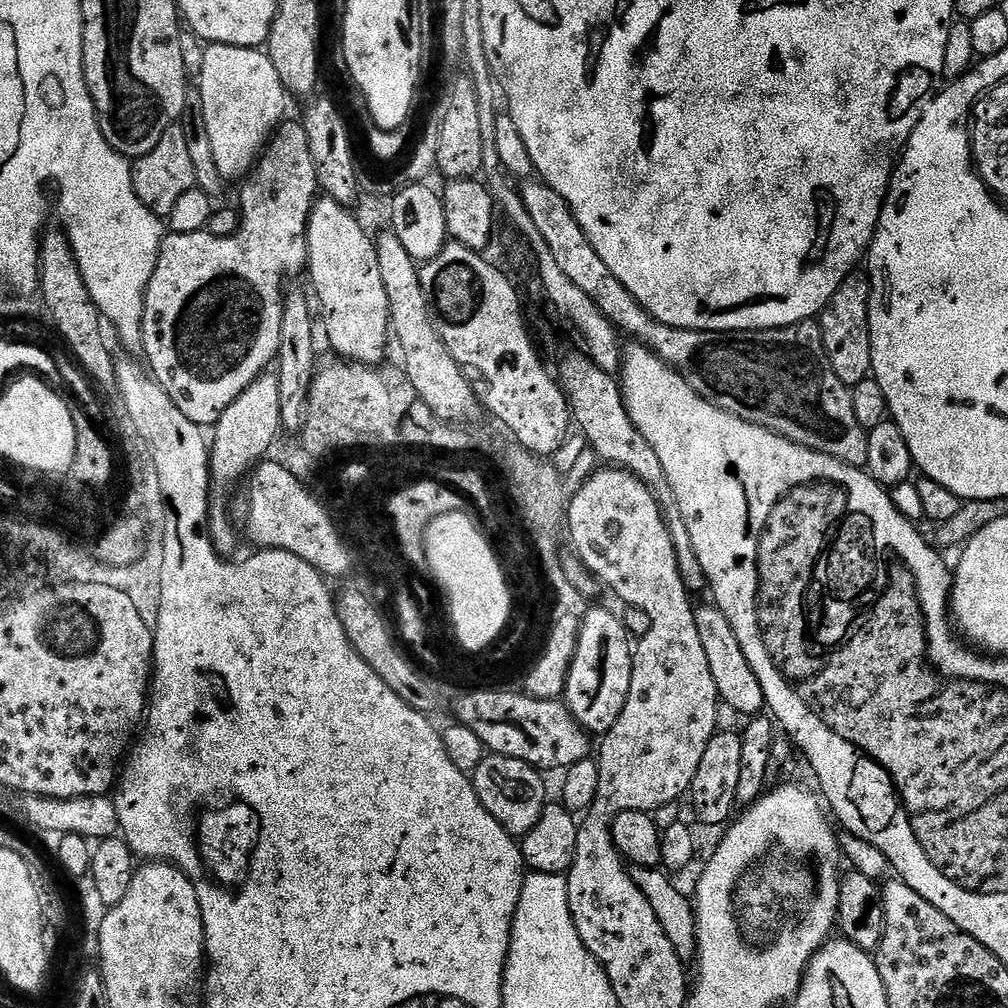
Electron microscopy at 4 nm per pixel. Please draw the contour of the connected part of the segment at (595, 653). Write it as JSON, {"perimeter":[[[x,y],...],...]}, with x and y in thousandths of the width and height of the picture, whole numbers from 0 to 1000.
{"perimeter":[[[587,603],[577,611],[573,641],[558,694],[580,726],[598,728],[613,716],[613,708],[617,708],[617,700],[621,700],[625,688],[628,646],[625,630],[611,607],[607,608],[603,603]]]}

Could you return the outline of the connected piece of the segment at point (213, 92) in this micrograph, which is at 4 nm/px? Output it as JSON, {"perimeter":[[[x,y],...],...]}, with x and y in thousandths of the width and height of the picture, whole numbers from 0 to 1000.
{"perimeter":[[[206,44],[198,63],[199,105],[212,162],[223,180],[245,176],[258,158],[271,131],[283,118],[282,82],[268,62],[265,51],[227,44]]]}

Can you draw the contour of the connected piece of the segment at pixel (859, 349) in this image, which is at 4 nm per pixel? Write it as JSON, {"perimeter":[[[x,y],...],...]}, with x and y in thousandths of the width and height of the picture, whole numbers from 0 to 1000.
{"perimeter":[[[850,268],[838,276],[835,284],[823,296],[812,314],[815,327],[815,339],[821,352],[827,371],[843,387],[851,383],[851,379],[865,373],[865,340],[863,339],[863,296],[865,295],[865,279],[856,269]]]}

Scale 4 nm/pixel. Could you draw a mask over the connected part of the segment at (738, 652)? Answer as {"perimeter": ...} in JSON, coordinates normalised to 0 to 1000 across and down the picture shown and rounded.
{"perimeter":[[[709,598],[693,600],[690,603],[692,630],[700,648],[700,658],[704,661],[704,669],[708,673],[708,681],[712,685],[715,695],[724,697],[735,711],[745,712],[759,705],[756,680],[753,679],[748,665],[744,665],[744,657],[740,657],[740,649],[736,649],[736,641],[732,641],[732,633],[720,617],[720,609],[716,609]]]}

